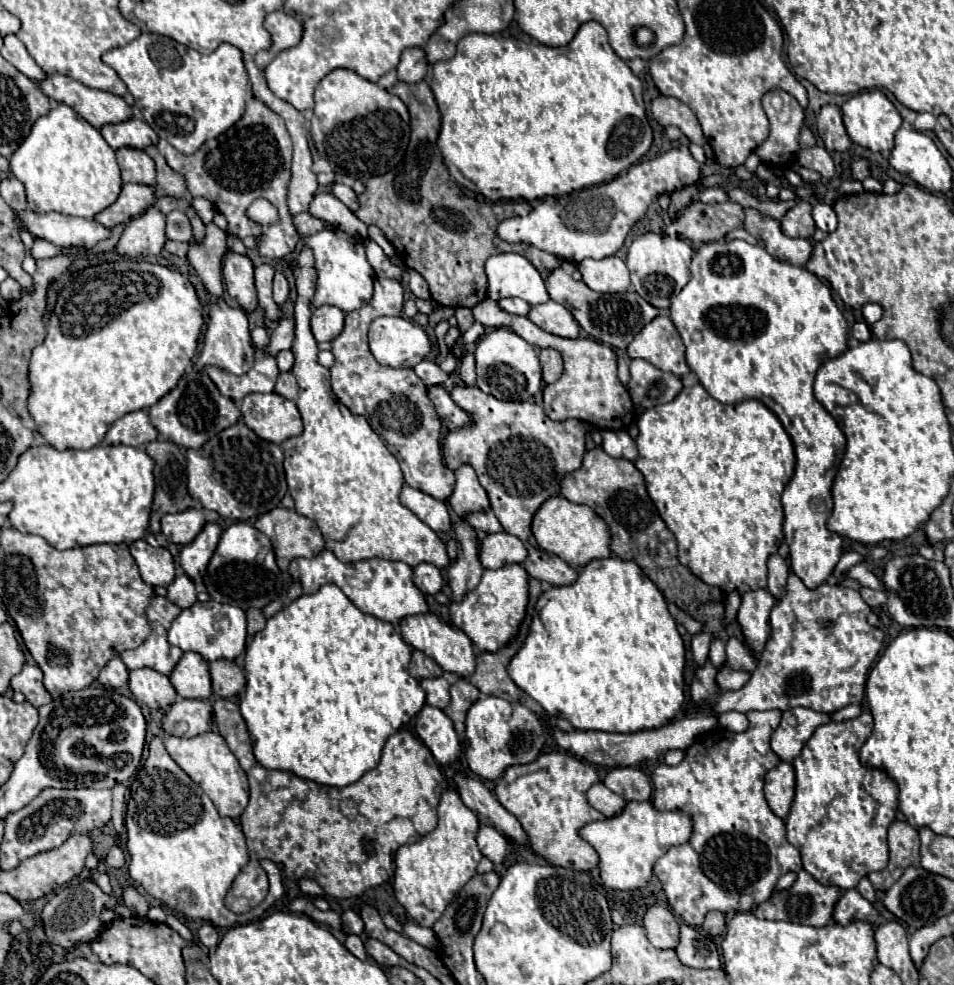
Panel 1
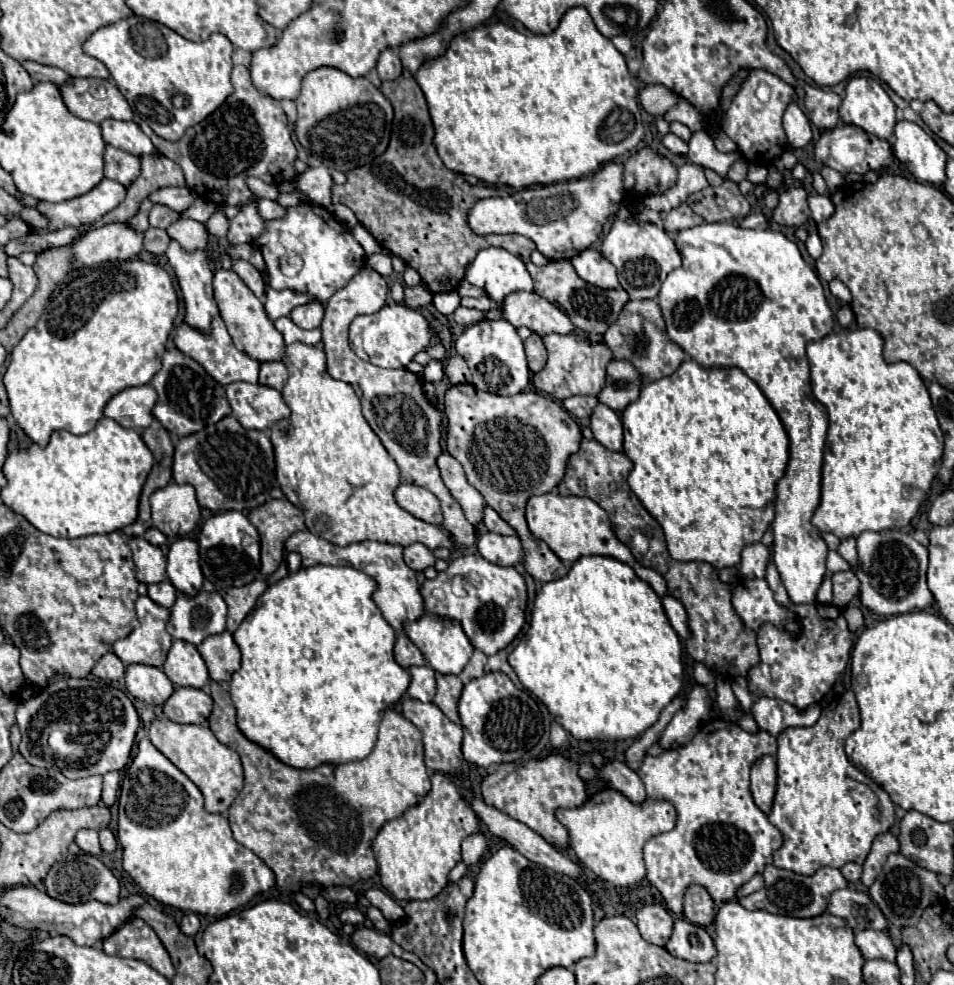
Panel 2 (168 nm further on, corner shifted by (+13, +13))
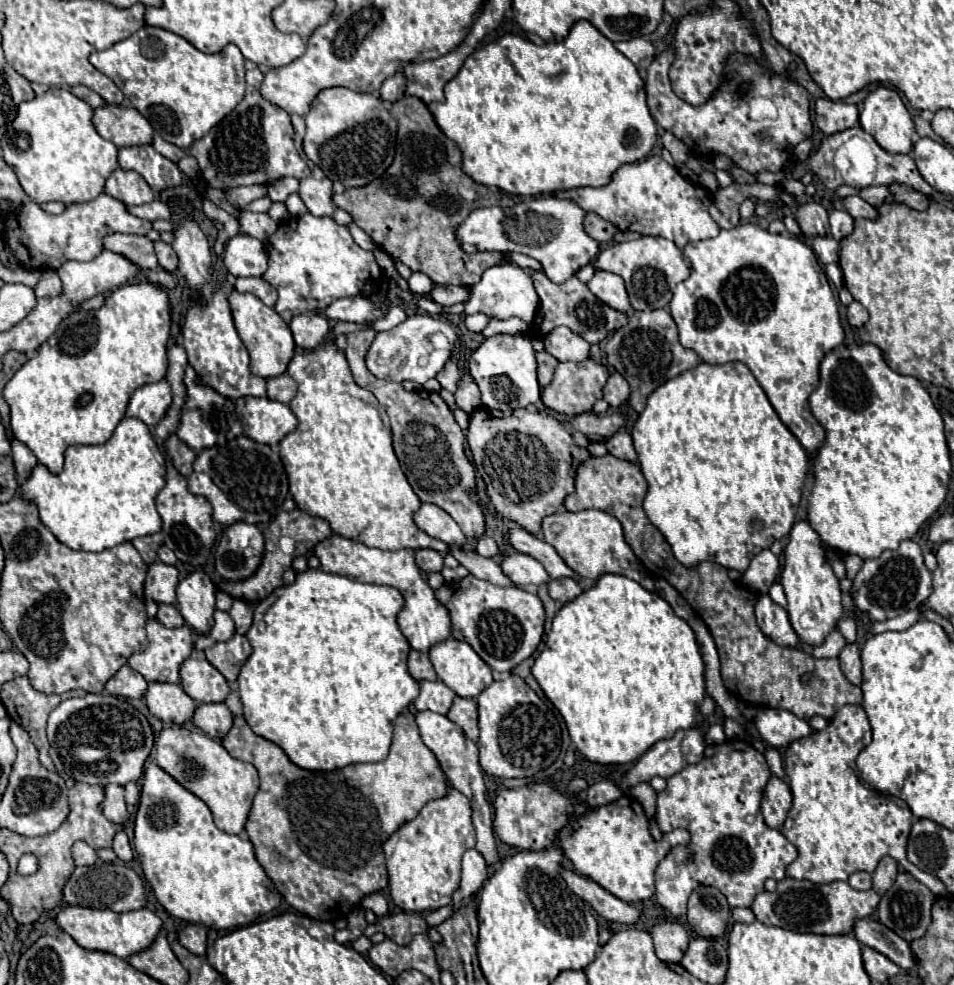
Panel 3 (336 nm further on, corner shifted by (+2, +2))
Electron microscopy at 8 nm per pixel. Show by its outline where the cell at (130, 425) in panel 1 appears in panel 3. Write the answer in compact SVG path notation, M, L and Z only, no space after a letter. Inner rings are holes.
M161 380L159 384L145 384L135 390L135 394L129 400L125 416L139 418L149 428L157 426L167 410L171 406L171 386L167 380Z

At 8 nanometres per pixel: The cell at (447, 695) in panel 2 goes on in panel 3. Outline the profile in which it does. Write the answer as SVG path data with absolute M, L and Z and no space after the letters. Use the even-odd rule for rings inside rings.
M455 696L447 718L455 724L459 724L463 728L463 732L467 734L467 738L471 738L473 742L477 742L479 738L479 728L477 728L477 702L473 698L461 698Z

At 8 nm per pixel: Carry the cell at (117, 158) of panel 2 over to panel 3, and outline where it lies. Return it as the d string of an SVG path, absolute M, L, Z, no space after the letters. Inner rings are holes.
M123 168L113 170L113 174L107 178L105 192L111 194L113 198L121 200L127 206L145 204L145 202L155 200L153 188L137 172L123 170Z

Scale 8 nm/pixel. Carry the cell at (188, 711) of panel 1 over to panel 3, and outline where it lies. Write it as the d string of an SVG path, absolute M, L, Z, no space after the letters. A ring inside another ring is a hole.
M223 702L221 704L201 704L195 708L193 724L211 738L223 738L233 724L233 714Z

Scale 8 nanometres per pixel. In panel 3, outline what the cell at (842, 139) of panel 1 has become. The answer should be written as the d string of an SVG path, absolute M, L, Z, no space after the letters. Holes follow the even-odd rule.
M821 98L815 102L815 122L825 136L841 132L857 124L859 110L855 104L833 102L829 98Z

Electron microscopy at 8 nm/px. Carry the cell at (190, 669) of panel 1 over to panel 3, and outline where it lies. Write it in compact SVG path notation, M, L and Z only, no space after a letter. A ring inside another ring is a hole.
M187 658L181 664L181 688L197 702L223 702L229 694L229 684L221 672L207 660Z

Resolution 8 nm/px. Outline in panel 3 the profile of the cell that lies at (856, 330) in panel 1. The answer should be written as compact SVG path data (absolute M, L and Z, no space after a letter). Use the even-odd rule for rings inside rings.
M851 302L847 308L847 322L855 328L861 328L867 320L869 320L869 312L865 312L865 308L859 302Z

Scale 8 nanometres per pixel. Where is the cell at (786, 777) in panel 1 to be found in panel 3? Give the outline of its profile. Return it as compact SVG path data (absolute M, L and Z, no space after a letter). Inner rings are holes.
M771 776L765 786L763 800L761 800L761 812L763 812L767 826L781 828L789 808L791 808L789 784L777 776Z

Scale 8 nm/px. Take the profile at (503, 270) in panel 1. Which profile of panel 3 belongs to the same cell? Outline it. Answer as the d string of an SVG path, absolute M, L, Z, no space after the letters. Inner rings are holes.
M505 262L505 264L497 264L497 266L487 268L483 272L481 282L475 284L475 286L471 286L471 298L465 304L465 314L483 312L489 318L499 318L499 320L517 316L527 326L531 326L533 320L535 320L537 308L539 308L539 296L535 292L535 286L533 286L531 276L523 268L519 268L517 264Z

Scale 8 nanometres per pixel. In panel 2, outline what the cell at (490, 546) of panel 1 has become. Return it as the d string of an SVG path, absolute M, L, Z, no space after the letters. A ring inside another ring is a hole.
M484 533L478 537L478 551L480 555L502 567L514 567L516 563L522 563L524 551L518 537L504 537L498 533Z

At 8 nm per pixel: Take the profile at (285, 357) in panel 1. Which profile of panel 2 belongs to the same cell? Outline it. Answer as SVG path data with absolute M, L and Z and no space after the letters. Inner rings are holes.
M218 269L214 273L214 299L220 309L220 317L224 319L234 345L246 353L248 357L264 363L264 361L280 361L284 353L284 339L282 333L276 331L274 323L266 317L266 309L262 301L246 287L246 283L234 273Z

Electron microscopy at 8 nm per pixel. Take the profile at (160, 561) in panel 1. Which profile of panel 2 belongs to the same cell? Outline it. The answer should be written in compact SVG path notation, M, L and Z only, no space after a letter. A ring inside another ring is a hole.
M132 537L130 549L134 553L136 579L140 583L152 585L152 583L166 581L166 557L158 547L150 545L142 537Z

